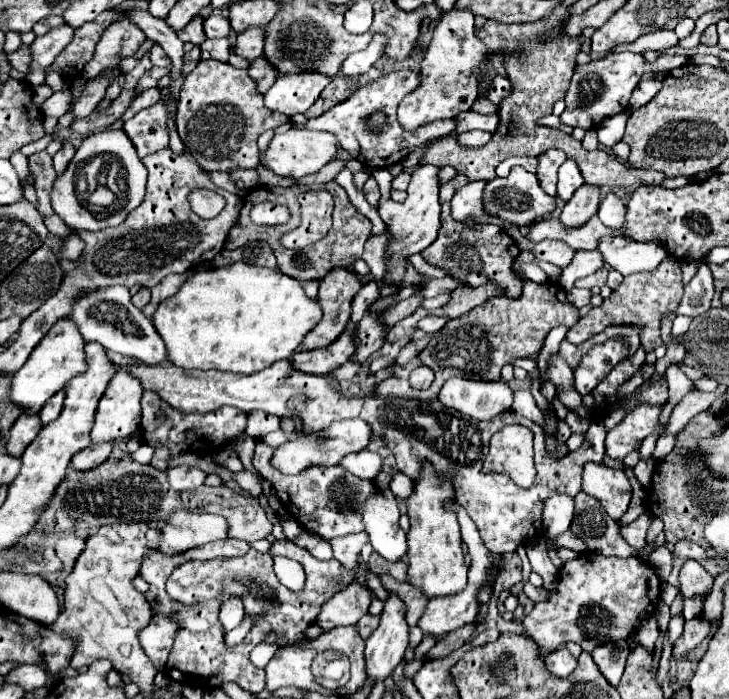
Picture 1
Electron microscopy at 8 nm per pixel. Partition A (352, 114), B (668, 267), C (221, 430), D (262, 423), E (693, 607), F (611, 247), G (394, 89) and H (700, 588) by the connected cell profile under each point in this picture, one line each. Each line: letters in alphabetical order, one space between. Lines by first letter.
A G
B
C
D
E
F
H

